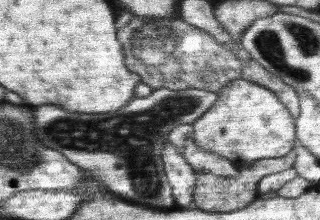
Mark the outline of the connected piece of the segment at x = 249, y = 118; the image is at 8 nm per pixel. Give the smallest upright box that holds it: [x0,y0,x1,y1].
[193,78,297,168]

